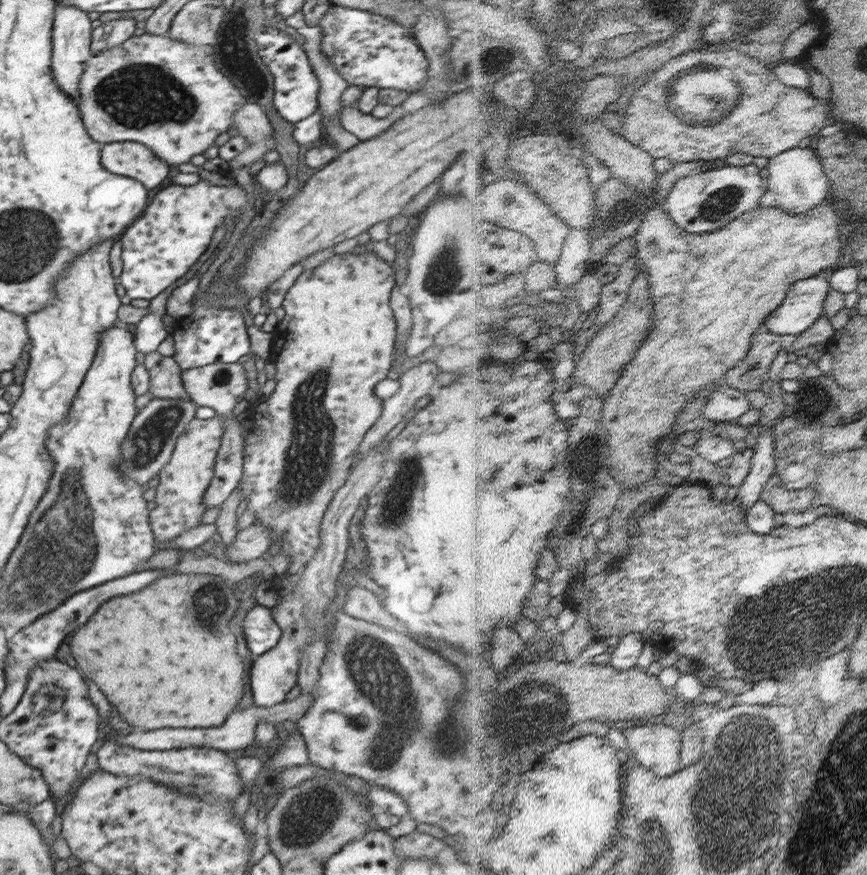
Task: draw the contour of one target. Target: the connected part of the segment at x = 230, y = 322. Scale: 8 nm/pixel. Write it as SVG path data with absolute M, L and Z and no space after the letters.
M204 294L193 304L193 313L176 323L175 331L171 334L174 338L174 355L172 358L182 370L199 368L213 363L238 363L240 358L251 353L250 338L243 315L234 309L218 309L214 302L216 300L210 299Z

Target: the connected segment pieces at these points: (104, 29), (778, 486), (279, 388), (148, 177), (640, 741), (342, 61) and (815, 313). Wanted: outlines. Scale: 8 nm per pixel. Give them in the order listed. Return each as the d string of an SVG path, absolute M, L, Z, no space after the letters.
M134 18L102 22L92 31L91 52L94 54L122 44L134 34L136 27L137 21Z
M778 474L768 481L763 492L763 499L771 504L777 513L788 512L788 510L804 512L819 503L814 485L807 486L802 490L794 490L788 488Z
M350 252L335 254L333 257L322 263L322 265L309 269L308 271L302 271L302 274L297 278L297 281L293 284L293 287L286 293L284 300L282 301L282 308L286 312L286 316L281 322L278 322L274 331L274 340L285 341L285 342L274 342L276 350L276 373L273 378L272 392L263 400L252 403L250 405L250 414L252 414L252 431L248 432L247 436L244 437L245 443L243 446L244 462L243 462L243 475L239 482L239 488L242 490L242 498L248 502L247 509L250 512L254 512L255 523L263 524L267 526L271 532L273 541L280 542L280 548L282 552L285 552L287 556L291 556L291 561L287 566L288 572L283 574L283 577L278 584L272 584L272 589L279 596L278 604L271 610L275 623L281 628L280 640L276 643L274 648L268 650L264 654L261 654L254 658L252 665L252 672L250 672L250 686L252 690L252 700L254 705L258 707L271 707L272 705L285 701L286 694L294 688L298 683L299 670L301 660L303 657L303 648L309 645L311 638L313 638L312 627L308 624L306 619L303 619L304 602L302 602L301 596L295 591L297 590L297 582L301 577L301 574L305 571L307 564L314 558L314 555L321 546L321 522L328 508L328 505L332 502L334 495L344 486L347 481L348 475L351 474L350 465L354 463L354 457L357 455L358 447L361 446L362 439L365 438L365 434L377 423L377 420L381 417L383 409L383 400L378 398L372 388L386 378L388 370L390 370L390 364L392 364L392 354L394 354L394 342L396 342L396 322L394 322L394 314L390 310L390 292L394 288L395 274L393 263L383 261L378 258L374 252L363 252L360 254L353 254Z
M103 143L101 163L108 172L138 180L144 188L156 188L168 178L169 165L140 143Z
M665 721L654 726L630 727L625 731L628 746L633 750L633 762L650 767L661 777L680 772L683 749L683 728Z
M332 5L317 24L321 28L321 53L350 85L400 89L418 93L425 83L428 59L400 23L368 10Z
M818 275L793 284L785 303L769 315L764 330L780 335L802 335L822 317L827 307L831 279Z

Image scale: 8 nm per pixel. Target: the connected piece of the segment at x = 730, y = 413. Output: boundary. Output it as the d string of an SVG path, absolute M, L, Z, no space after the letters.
M721 383L708 398L703 417L717 424L736 424L746 412L752 410L752 402L746 392L732 388L727 383Z

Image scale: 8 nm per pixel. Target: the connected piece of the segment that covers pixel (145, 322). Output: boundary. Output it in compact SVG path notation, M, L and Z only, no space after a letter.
M167 288L151 300L149 305L150 313L143 316L137 323L134 347L136 351L144 355L157 352L161 341L169 335L165 330L163 316L167 316L167 300L172 291L176 288Z

